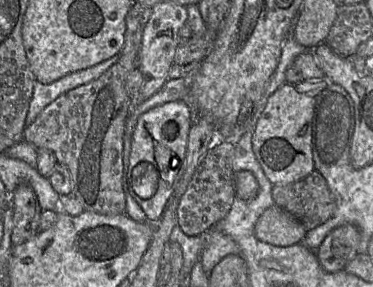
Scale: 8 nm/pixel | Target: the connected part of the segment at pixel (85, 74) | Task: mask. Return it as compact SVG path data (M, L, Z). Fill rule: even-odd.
M118 53L95 66L67 74L51 84L43 84L35 80L33 96L26 117L26 126L30 125L38 114L60 95L99 78L120 57L121 53Z

